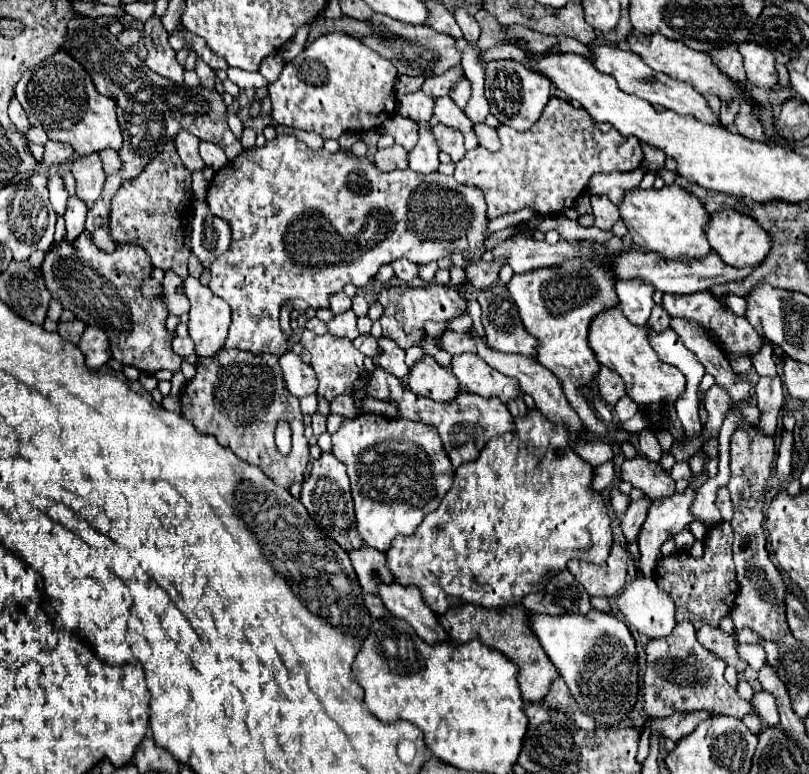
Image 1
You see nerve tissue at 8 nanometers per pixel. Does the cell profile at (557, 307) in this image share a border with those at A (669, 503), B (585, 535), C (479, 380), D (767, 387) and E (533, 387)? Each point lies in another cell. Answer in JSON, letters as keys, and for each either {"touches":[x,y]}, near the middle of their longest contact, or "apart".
{"A":"apart","B":{"touches":[587,429]},"C":"apart","D":"apart","E":{"touches":[561,388]}}

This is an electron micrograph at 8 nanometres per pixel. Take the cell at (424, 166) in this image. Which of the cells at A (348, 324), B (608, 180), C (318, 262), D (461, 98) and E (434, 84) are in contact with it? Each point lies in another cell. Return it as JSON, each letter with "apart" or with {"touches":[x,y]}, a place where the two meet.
{"A":"apart","B":"apart","C":{"touches":[420,173]},"D":"apart","E":"apart"}

